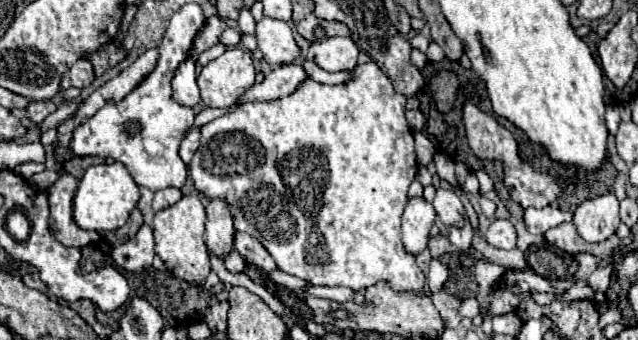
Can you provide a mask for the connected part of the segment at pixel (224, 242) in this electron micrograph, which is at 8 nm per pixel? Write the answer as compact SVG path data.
M212 199L206 207L208 223L206 223L206 245L208 251L216 255L226 255L234 243L234 225L228 203L224 199Z

